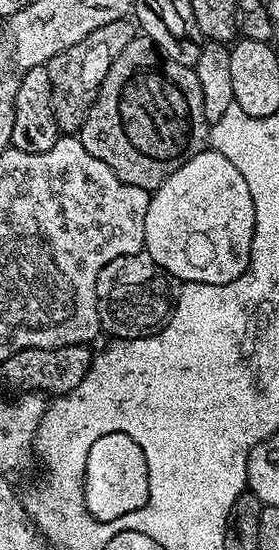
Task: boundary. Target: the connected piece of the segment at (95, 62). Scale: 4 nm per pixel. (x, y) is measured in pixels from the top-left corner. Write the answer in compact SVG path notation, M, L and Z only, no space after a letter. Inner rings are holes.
M123 19L104 23L104 27L96 27L92 35L80 39L80 43L68 47L68 51L60 51L51 61L46 62L48 79L52 79L52 107L58 128L63 134L74 135L81 130L86 112L92 107L116 55L120 55L120 51L132 43L136 29L128 22Z

